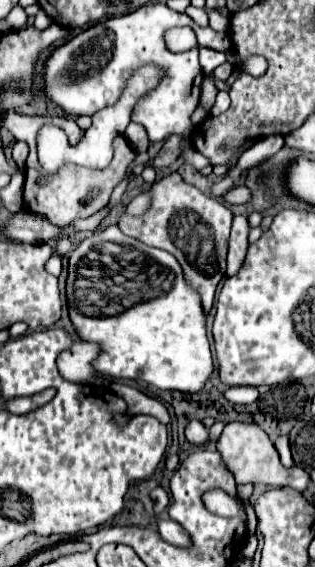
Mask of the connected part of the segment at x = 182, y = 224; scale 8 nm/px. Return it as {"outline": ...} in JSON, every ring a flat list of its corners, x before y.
{"outline":[[171,172,169,176,161,178,151,186,149,192,153,194,151,208,143,216,123,214,119,226,127,236,173,254,179,260,185,276,189,278,189,284,193,284,193,288,197,288,197,292,201,294,203,308,207,314,213,307,215,288,225,276,225,256,233,212,219,200,187,184,179,176,179,172]]}

